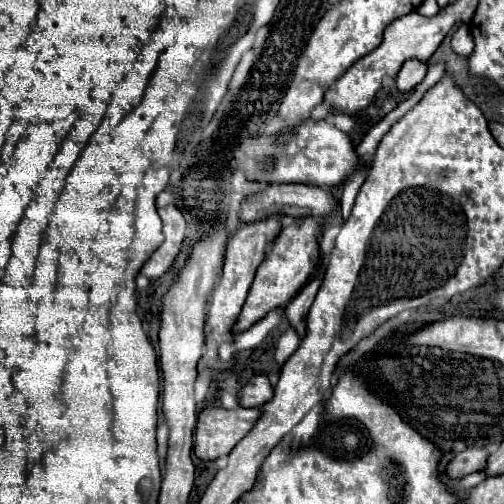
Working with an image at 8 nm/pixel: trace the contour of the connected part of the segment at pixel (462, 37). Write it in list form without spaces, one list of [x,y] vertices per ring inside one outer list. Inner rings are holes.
[[[460,25],[460,27],[458,27],[458,31],[452,35],[450,45],[452,45],[452,51],[454,51],[456,55],[468,57],[468,55],[472,53],[474,41],[472,41],[472,35],[470,35],[470,31],[468,31],[468,25]]]

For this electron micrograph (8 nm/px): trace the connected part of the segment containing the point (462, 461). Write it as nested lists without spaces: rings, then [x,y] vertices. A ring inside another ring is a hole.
[[[470,447],[462,453],[458,453],[450,463],[448,463],[448,477],[452,479],[462,479],[470,473],[480,471],[482,467],[486,467],[486,459],[488,459],[488,451],[484,447]]]

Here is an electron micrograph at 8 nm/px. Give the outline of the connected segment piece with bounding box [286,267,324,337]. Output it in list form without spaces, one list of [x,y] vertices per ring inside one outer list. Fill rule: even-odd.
[[[318,267],[314,279],[310,279],[300,289],[300,293],[286,305],[286,319],[298,331],[300,337],[304,337],[304,333],[306,333],[306,315],[308,315],[308,309],[312,307],[314,297],[322,285],[322,275],[324,275],[324,271],[322,271],[322,267]]]

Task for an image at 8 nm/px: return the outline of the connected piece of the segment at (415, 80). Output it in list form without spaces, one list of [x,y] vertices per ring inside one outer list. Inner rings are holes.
[[[408,59],[402,69],[398,71],[396,75],[396,85],[398,85],[398,91],[400,93],[408,93],[412,91],[426,75],[426,69],[428,69],[428,63],[422,63],[418,59]]]

